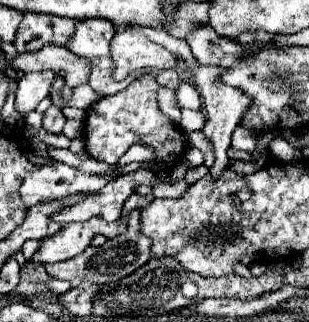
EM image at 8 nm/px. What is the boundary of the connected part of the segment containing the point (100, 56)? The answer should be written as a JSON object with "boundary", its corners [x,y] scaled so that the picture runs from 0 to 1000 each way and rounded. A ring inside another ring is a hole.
{"boundary":[[[304,53],[304,59],[252,65],[246,102],[227,115],[227,134],[214,134],[220,158],[272,183],[291,183],[291,202],[324,214],[330,295],[362,295],[362,283],[375,289],[375,276],[388,283],[388,264],[356,239],[369,214],[369,196],[356,183],[356,121],[369,115],[369,102],[375,90],[369,78],[356,78],[356,65]]]}

